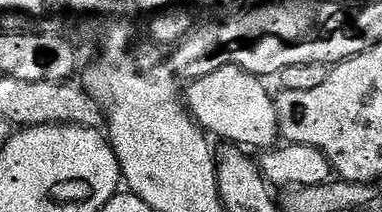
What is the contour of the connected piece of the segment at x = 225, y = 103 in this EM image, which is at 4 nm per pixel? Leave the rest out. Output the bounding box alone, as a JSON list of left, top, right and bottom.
[187,69,281,153]

